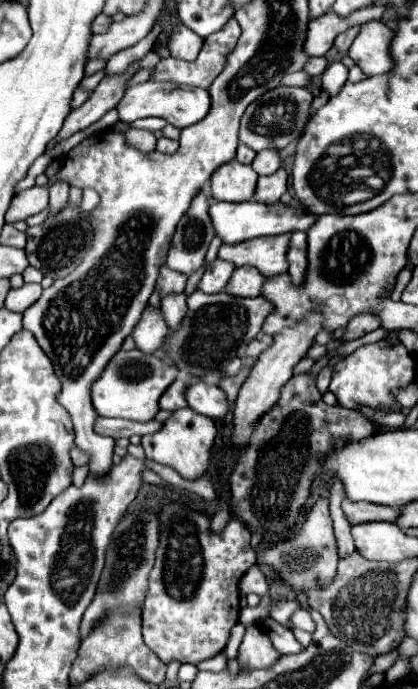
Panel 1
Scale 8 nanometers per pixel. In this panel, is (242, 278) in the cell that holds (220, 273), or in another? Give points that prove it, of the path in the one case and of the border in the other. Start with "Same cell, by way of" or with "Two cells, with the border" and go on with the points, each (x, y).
Two cells, with the border (225, 291), (226, 286), (228, 285), (228, 282), (231, 280), (232, 274), (234, 273), (235, 267)

